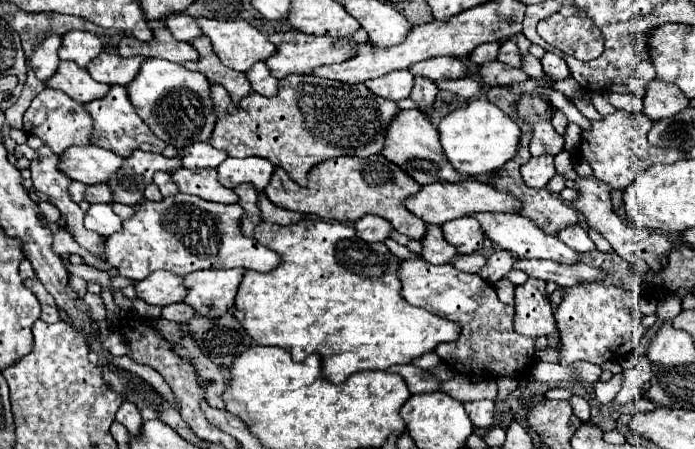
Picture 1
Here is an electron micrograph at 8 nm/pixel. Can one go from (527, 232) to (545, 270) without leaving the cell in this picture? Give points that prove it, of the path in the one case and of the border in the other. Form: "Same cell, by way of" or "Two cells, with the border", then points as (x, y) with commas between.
Two cells, with the border (518, 258), (527, 260), (551, 260), (553, 262), (566, 264), (567, 266), (574, 266), (576, 263), (579, 263), (580, 261)

